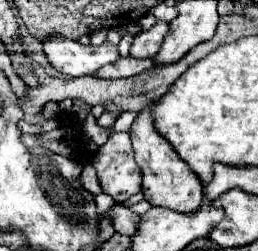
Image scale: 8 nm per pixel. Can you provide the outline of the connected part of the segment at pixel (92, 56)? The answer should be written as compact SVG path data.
M117 28L109 30L107 40L101 46L83 46L81 42L69 40L65 36L47 36L43 40L43 52L57 72L79 78L81 74L93 74L97 68L119 60L119 40L121 32Z

